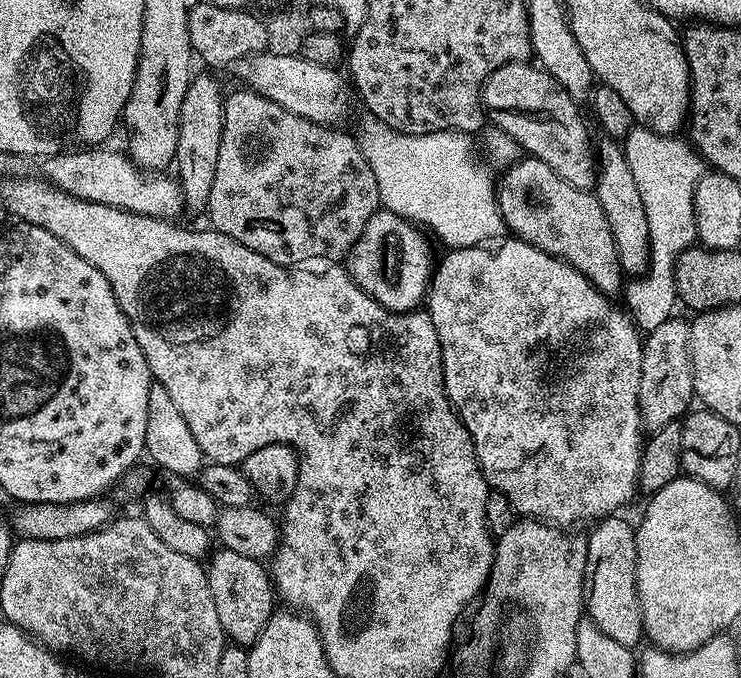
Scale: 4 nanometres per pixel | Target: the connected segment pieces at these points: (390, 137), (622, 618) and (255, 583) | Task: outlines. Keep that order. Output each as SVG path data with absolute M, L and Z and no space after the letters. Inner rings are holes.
M367 118L360 124L360 149L374 170L383 211L398 214L411 224L437 236L449 249L474 248L487 245L505 235L504 219L496 201L497 185L472 153L473 137L467 132L435 132L434 134L402 134L381 120Z
M623 515L605 516L595 521L592 533L587 533L588 557L584 571L584 606L587 619L592 620L602 634L610 634L614 642L622 642L622 646L635 649L639 640L645 639L644 623L640 599L636 589L636 529L633 521L623 520Z
M217 547L207 561L206 571L210 598L214 598L214 606L218 609L218 622L222 622L225 637L234 644L252 645L258 634L262 634L266 622L272 617L278 604L269 569L259 560L234 554L234 550L229 548Z

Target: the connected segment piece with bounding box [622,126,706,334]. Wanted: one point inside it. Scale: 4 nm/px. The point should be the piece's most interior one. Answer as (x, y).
(667, 170)

